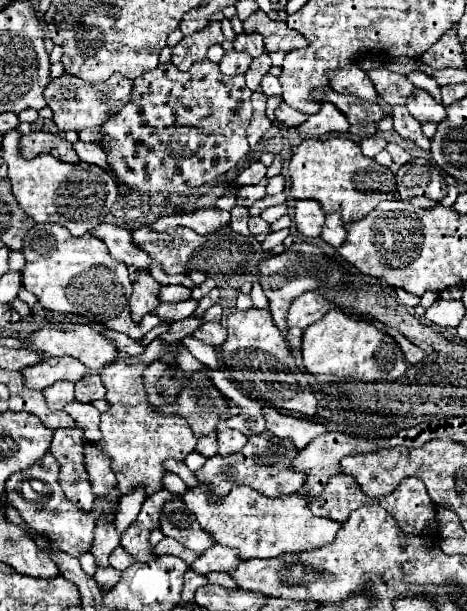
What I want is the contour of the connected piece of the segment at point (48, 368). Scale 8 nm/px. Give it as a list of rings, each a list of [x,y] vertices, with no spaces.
[[[61,356],[61,358],[41,360],[39,364],[35,364],[31,368],[23,368],[21,372],[23,372],[23,380],[25,380],[27,388],[43,390],[59,380],[77,382],[89,374],[89,368],[71,356]]]

